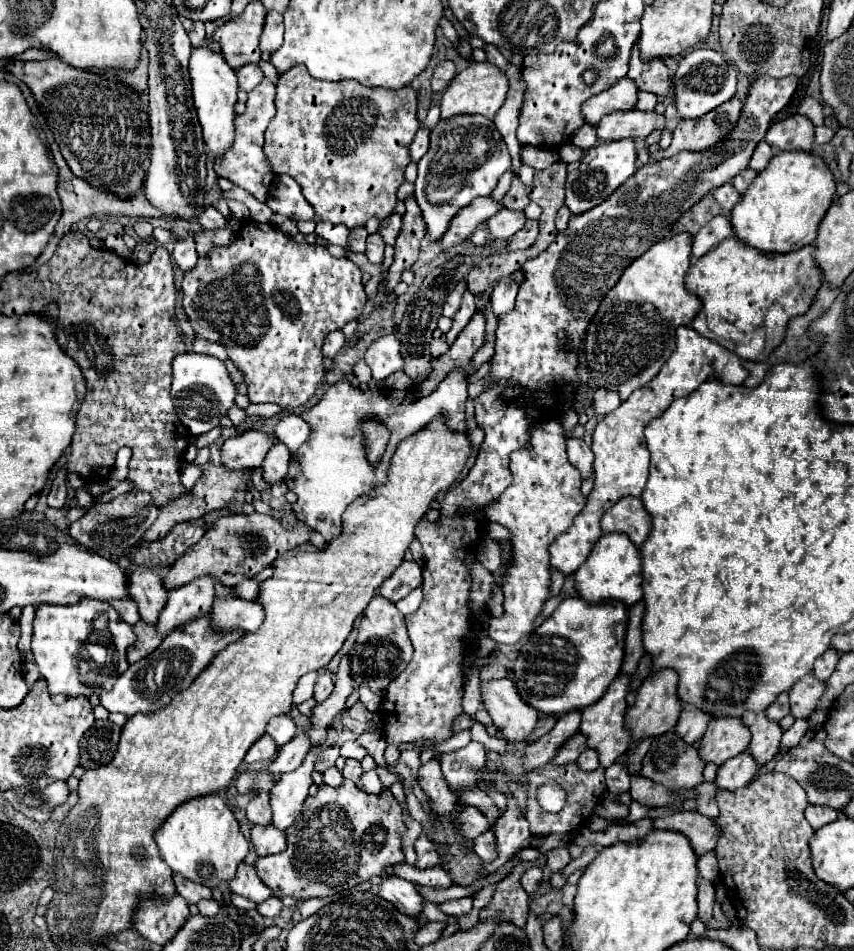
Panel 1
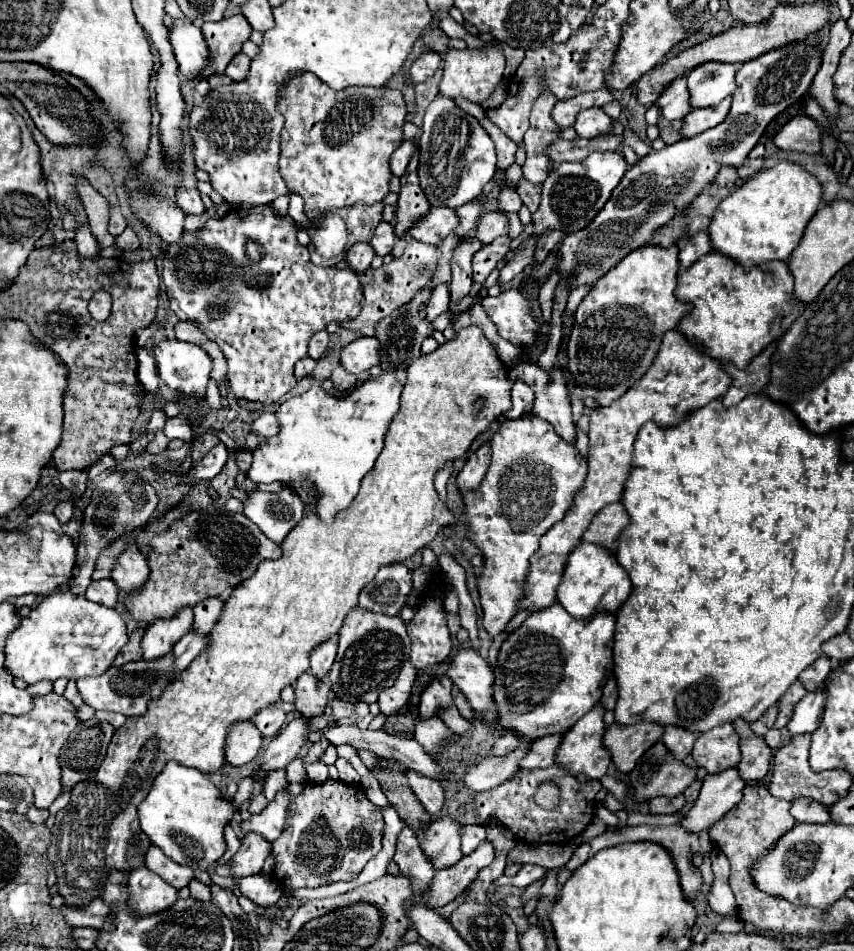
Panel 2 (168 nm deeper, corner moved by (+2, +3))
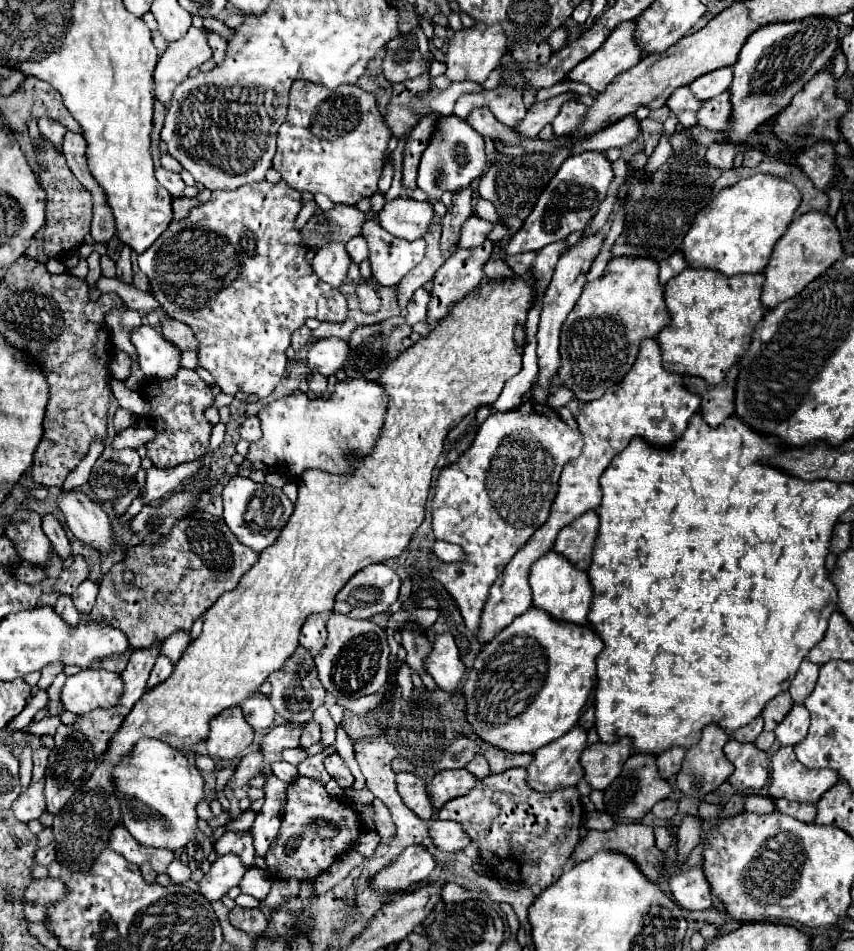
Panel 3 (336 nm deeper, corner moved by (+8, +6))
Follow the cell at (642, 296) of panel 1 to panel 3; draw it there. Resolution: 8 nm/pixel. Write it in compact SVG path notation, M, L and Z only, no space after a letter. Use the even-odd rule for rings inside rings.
M613 257L607 263L605 273L583 287L583 293L575 305L575 309L569 313L569 317L563 323L561 329L561 367L559 367L559 379L561 383L575 393L579 401L593 401L599 399L609 387L617 385L617 381L627 375L633 367L633 361L637 359L637 351L643 339L655 337L669 321L669 309L663 301L663 285L657 279L657 267L659 263L653 263L653 259L621 259Z

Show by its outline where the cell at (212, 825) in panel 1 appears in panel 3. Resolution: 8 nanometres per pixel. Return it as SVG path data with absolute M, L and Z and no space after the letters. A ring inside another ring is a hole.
M141 739L133 755L129 759L123 759L113 771L113 777L117 779L117 797L121 801L121 819L123 825L129 829L129 833L145 847L163 847L169 851L181 851L189 843L195 843L197 829L199 829L199 817L197 817L197 805L205 799L205 781L197 767L191 765L191 761L175 747L157 741L157 739Z

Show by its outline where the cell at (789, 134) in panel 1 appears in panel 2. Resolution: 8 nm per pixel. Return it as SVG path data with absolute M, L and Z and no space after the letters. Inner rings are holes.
M795 116L779 130L779 134L775 136L775 144L781 150L821 154L821 130L811 118Z

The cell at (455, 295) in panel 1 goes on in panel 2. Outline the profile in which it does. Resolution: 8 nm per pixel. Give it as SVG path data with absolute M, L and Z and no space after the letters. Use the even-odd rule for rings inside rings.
M439 284L433 288L431 298L427 302L427 308L425 308L427 320L433 322L439 314L443 314L447 310L449 310L449 288L447 288L447 284Z

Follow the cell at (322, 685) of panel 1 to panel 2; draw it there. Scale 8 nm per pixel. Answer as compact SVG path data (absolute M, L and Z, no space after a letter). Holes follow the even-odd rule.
M329 638L329 640L321 642L319 646L315 646L311 650L311 656L309 656L309 660L311 660L311 672L317 678L323 678L331 670L333 662L335 662L335 646L337 646L337 640Z

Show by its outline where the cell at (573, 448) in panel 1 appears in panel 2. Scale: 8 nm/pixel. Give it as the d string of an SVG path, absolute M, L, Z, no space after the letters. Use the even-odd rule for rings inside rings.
M557 352L557 360L555 360L551 372L545 372L537 364L519 364L511 370L511 380L523 380L527 386L531 386L535 392L531 414L547 418L561 438L575 444L575 424L571 420L571 404L569 404L569 396L567 396L567 378L563 374L563 368L565 368L565 356L563 356L563 352Z

